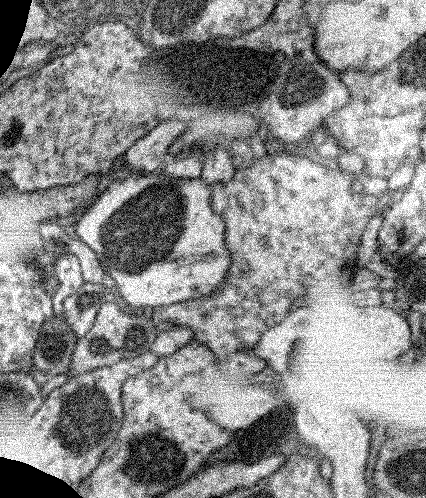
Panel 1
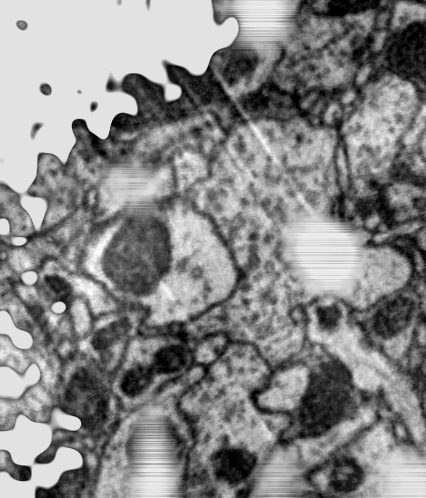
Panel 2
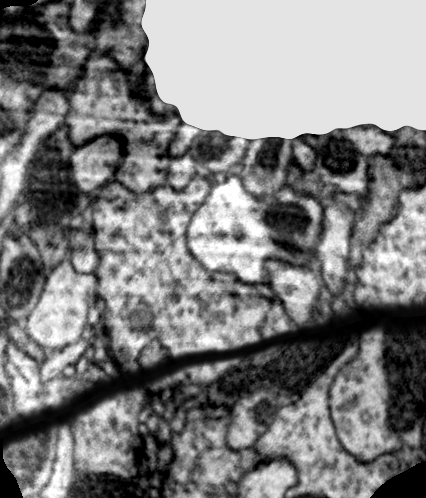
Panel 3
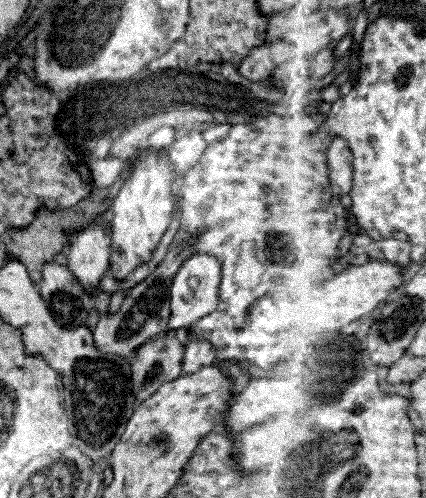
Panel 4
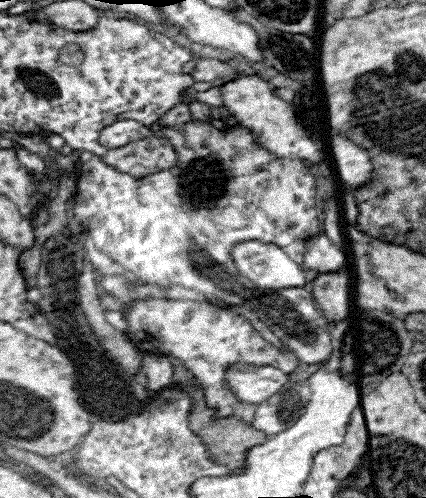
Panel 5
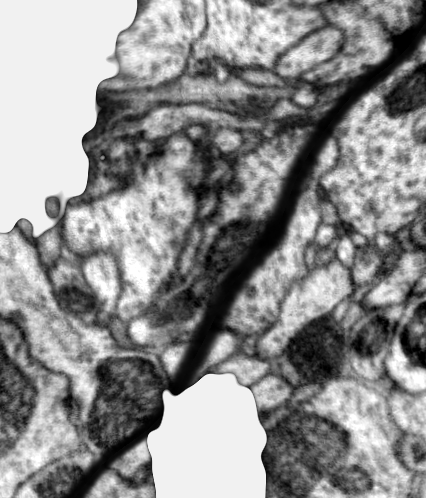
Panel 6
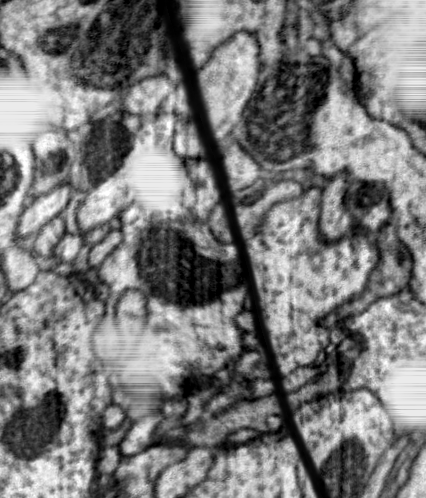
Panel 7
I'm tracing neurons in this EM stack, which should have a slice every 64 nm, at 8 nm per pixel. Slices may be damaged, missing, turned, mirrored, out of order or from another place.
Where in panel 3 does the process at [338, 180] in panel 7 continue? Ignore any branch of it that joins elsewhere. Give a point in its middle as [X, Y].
[331, 256]

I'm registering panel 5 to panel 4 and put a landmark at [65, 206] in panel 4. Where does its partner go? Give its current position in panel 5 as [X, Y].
[198, 405]

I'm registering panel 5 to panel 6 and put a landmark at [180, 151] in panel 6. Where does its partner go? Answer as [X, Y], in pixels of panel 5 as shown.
[129, 320]

